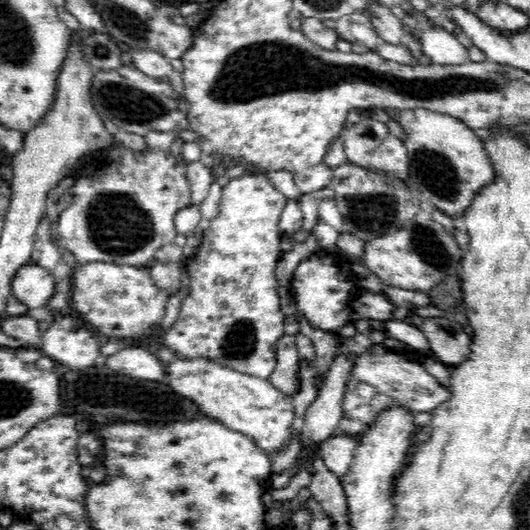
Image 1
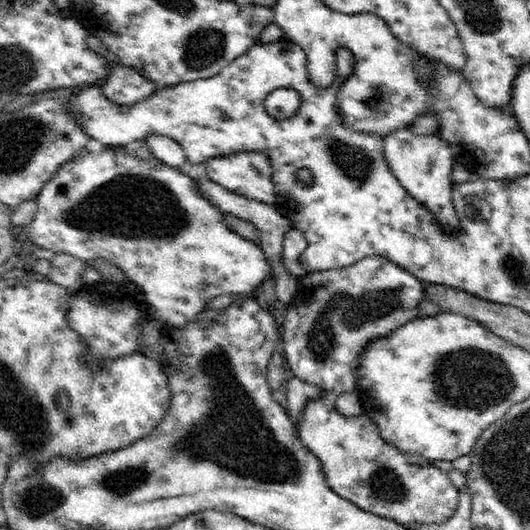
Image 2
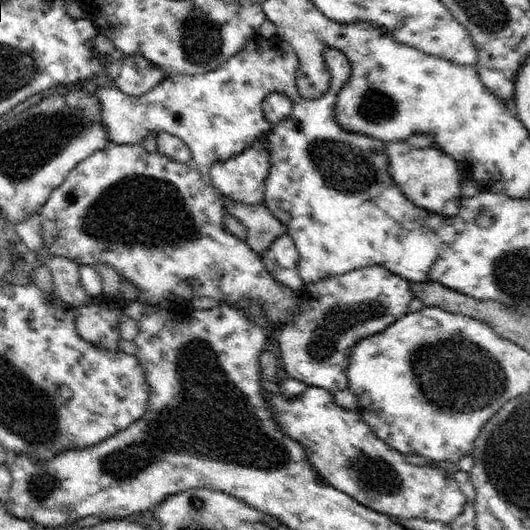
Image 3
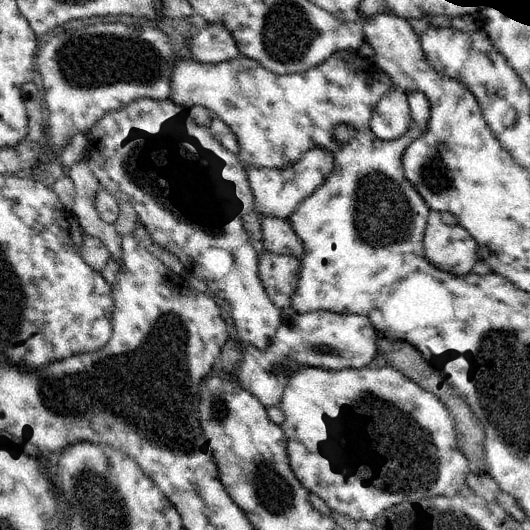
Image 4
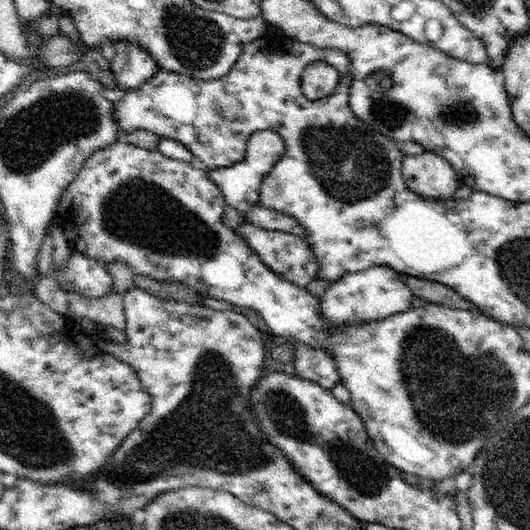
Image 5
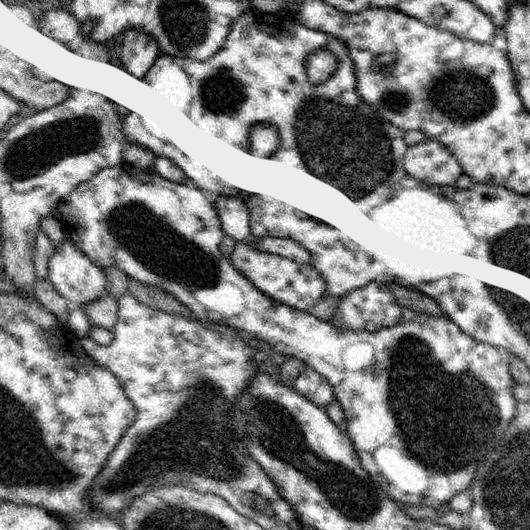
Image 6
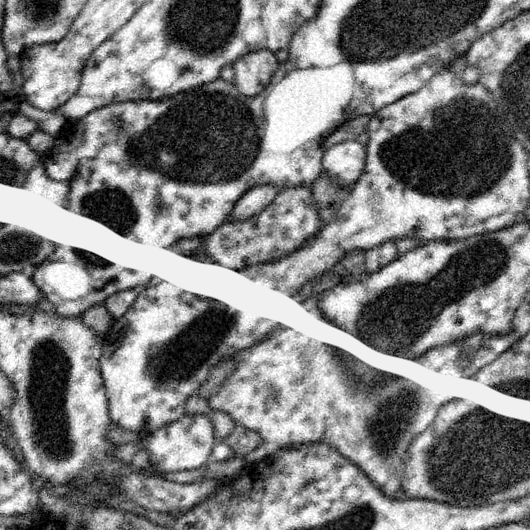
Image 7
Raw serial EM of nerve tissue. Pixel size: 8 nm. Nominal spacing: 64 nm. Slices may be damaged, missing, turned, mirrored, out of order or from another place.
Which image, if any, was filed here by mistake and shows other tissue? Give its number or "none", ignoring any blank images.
1

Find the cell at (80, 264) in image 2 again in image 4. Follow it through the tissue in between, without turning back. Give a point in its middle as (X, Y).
(85, 209)

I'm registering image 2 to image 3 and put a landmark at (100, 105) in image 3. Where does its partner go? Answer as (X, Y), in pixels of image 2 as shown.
(89, 105)

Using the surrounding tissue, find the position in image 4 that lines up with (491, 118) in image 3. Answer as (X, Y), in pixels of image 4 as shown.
(522, 221)

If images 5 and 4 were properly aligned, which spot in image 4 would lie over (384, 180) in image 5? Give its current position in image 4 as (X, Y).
(406, 239)

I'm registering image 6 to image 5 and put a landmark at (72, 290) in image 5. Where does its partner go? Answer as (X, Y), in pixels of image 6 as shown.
(66, 288)

